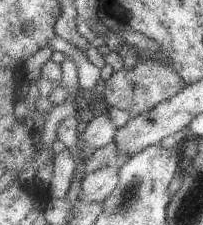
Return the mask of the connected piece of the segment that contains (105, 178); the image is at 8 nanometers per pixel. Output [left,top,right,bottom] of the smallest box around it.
[79,167,119,204]

